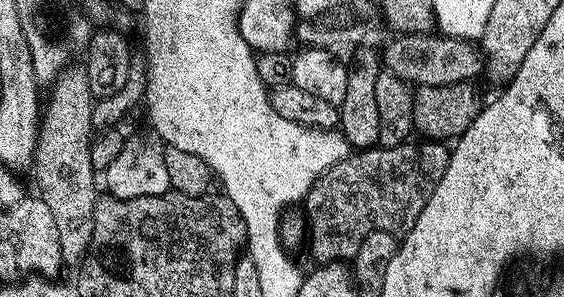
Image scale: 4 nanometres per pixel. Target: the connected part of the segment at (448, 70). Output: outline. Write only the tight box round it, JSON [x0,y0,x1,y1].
[381,33,485,87]

